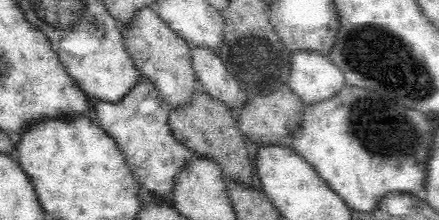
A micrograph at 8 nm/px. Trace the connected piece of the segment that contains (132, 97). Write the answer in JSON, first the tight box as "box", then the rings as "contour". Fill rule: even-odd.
{"box":[92,74,191,202],"contour":[[[140,74],[136,83],[117,102],[93,100],[92,107],[95,110],[95,116],[97,116],[96,123],[117,144],[123,154],[125,165],[134,174],[136,182],[158,200],[169,202],[169,196],[173,192],[173,177],[184,164],[189,162],[191,154],[173,137],[168,123],[169,108],[159,98],[154,83]]]}

